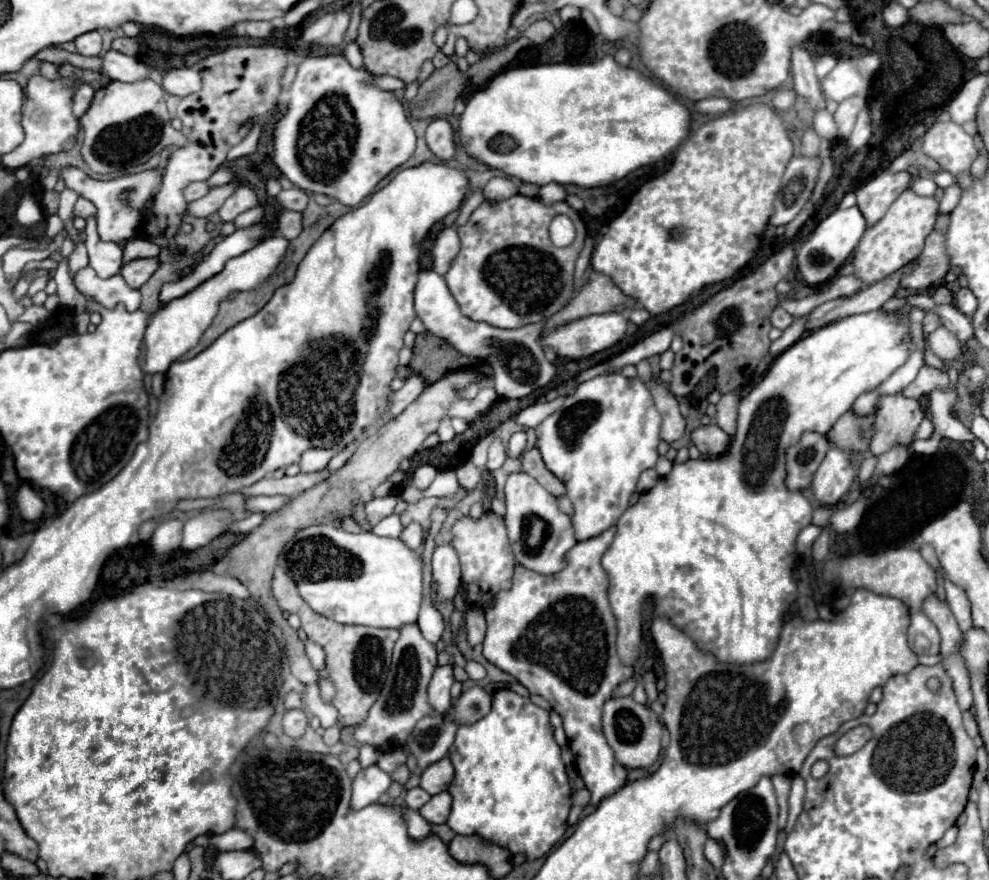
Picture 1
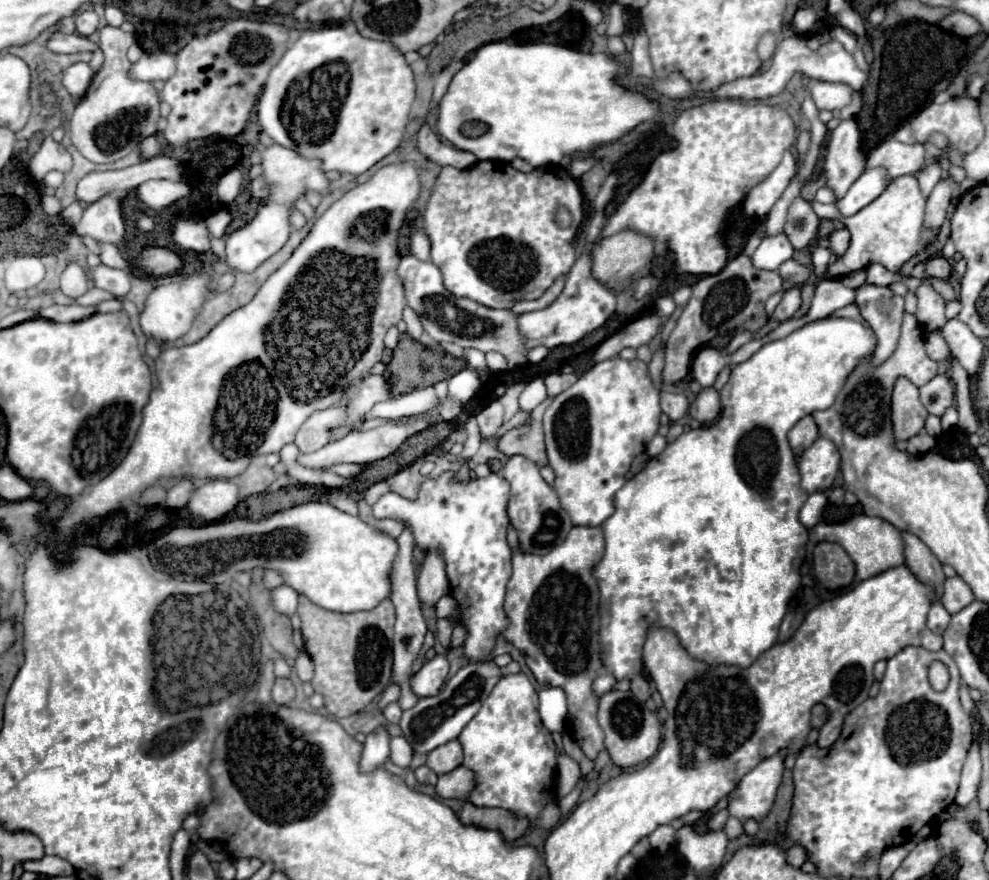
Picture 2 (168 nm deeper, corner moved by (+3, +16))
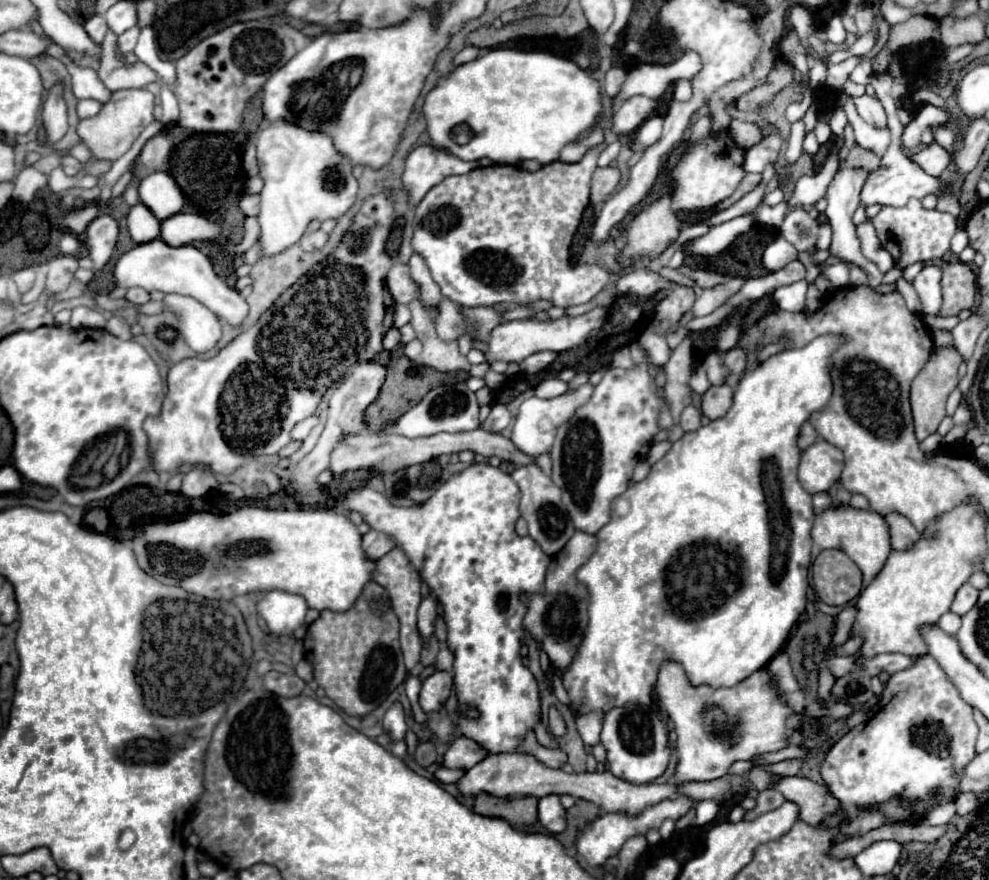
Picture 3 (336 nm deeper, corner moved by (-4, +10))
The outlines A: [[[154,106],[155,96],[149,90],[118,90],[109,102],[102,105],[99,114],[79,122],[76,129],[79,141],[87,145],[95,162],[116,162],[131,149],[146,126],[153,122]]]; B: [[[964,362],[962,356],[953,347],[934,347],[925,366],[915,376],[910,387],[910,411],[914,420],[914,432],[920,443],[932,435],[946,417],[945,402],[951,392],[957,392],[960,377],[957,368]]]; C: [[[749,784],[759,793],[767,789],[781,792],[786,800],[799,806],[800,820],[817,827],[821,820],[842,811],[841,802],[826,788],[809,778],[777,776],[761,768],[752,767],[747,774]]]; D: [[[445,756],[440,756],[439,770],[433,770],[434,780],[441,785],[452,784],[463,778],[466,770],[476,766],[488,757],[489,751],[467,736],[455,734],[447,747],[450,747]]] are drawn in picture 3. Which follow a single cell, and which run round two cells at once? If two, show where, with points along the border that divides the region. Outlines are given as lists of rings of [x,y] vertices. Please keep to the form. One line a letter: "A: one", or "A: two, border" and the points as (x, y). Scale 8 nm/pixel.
A: one
B: one
C: one
D: two, border (440, 764), (447, 767), (462, 767), (465, 770)

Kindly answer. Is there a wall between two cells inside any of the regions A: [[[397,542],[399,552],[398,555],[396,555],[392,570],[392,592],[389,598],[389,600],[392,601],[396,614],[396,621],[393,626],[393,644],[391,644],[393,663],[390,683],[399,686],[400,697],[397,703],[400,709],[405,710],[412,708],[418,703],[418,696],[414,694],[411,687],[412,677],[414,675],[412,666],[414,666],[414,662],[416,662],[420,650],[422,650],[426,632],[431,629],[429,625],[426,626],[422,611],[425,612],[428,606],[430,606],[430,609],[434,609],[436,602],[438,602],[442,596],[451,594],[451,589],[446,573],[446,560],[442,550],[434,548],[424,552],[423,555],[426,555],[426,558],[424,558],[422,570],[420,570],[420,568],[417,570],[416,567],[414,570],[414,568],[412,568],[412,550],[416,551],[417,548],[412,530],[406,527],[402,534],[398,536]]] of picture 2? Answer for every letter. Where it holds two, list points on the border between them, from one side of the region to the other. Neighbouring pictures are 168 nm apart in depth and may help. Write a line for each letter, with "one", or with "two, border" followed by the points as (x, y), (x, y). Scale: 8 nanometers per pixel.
A: two, border (417, 570), (415, 574), (417, 598), (425, 608)

